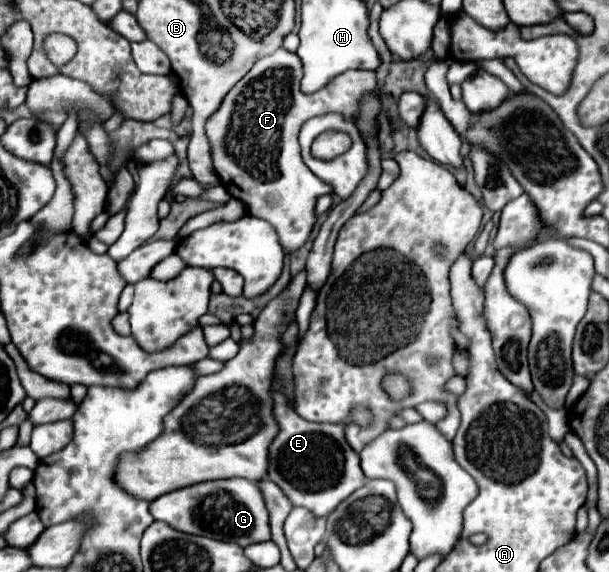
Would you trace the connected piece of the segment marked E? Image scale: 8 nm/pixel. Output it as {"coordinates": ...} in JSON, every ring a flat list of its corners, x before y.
{"coordinates":[[270,386,272,396,272,412,278,424,278,434,268,448,270,464,268,478,282,488,292,506,302,506,310,510,314,516,328,516,342,500,346,500,352,492,366,484,366,476,360,470,360,456,350,448,344,436,344,422,340,424,324,424,324,422,308,422,296,414,290,406,286,394,278,386]]}

